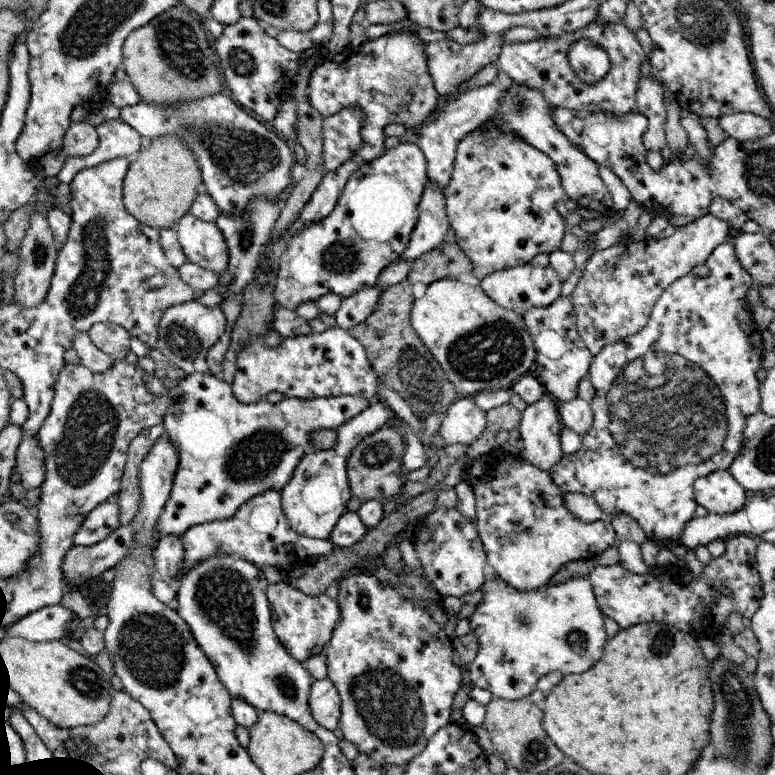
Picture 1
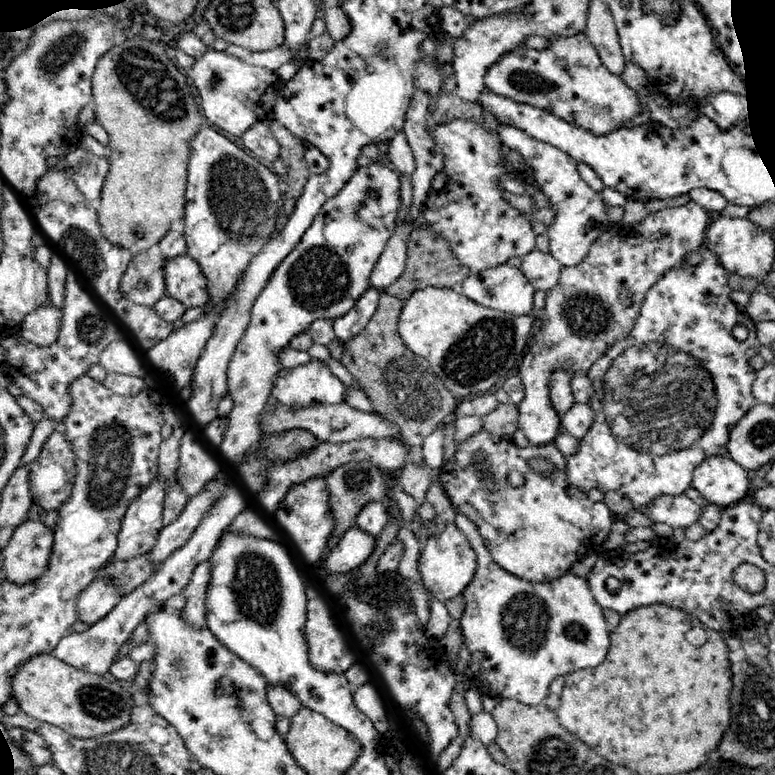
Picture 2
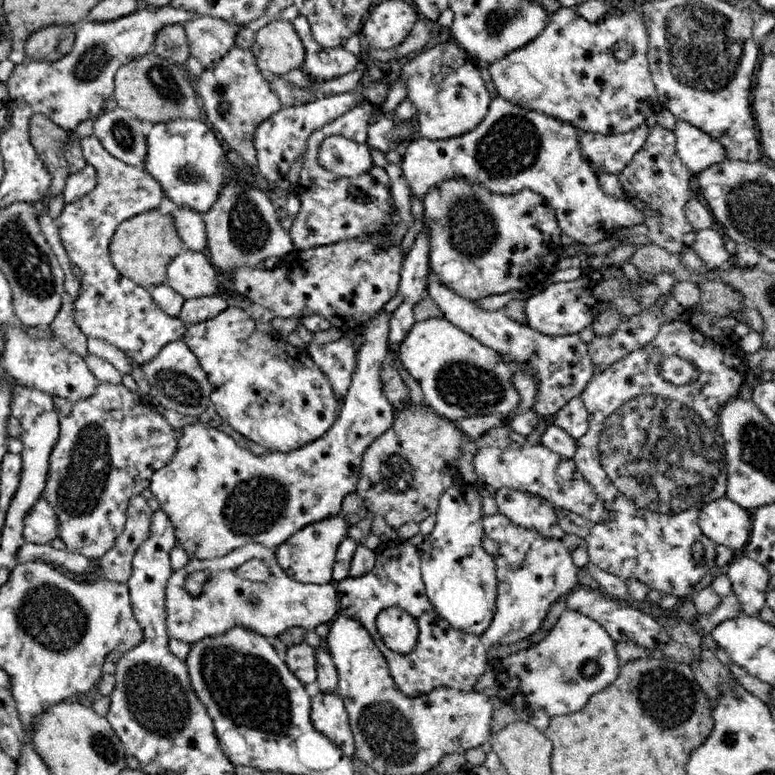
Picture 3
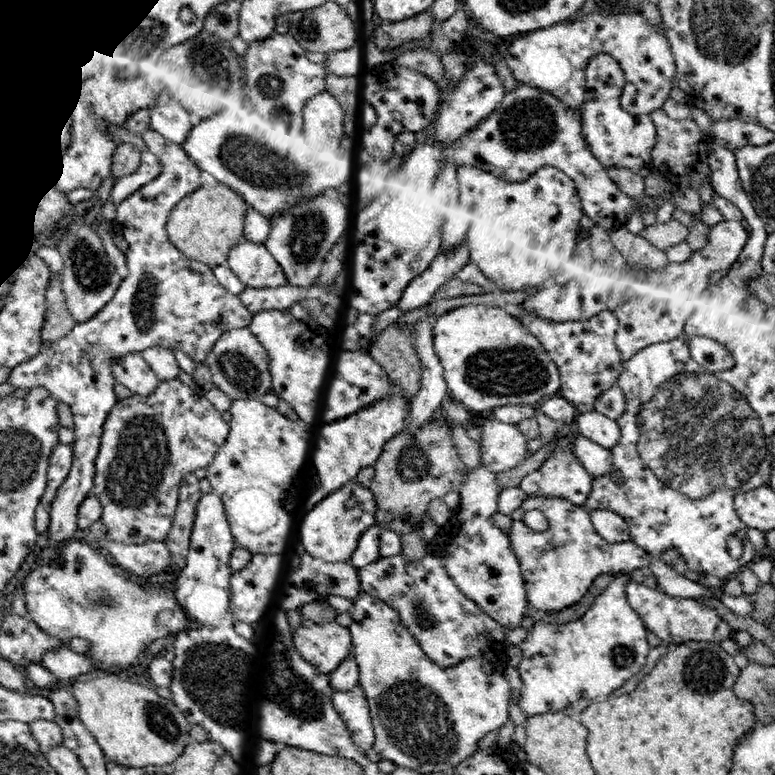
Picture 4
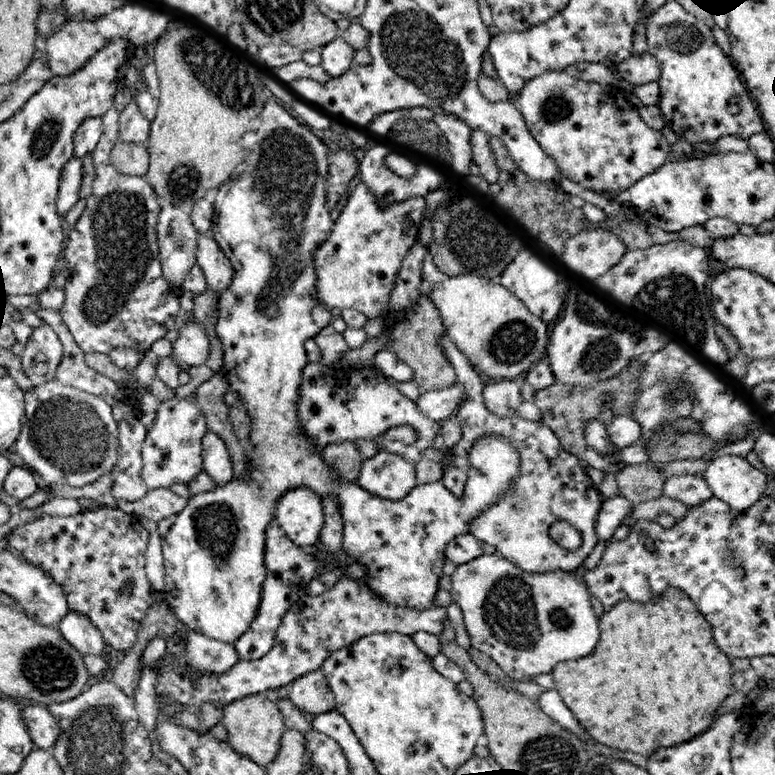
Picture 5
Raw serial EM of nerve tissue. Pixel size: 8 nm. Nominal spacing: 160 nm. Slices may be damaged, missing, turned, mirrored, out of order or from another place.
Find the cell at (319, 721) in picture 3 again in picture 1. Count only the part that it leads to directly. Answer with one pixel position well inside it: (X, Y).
(326, 703)

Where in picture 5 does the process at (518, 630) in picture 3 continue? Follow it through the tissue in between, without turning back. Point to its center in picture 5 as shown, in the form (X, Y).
(551, 488)

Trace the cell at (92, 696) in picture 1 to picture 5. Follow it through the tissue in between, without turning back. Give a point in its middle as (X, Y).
(27, 661)

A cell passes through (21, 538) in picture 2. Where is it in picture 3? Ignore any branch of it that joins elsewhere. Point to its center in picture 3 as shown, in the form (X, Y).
(51, 634)

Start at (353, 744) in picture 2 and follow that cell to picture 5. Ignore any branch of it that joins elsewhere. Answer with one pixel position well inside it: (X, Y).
(255, 726)

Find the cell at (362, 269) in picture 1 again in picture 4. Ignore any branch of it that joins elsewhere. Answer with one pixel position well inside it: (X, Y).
(366, 264)

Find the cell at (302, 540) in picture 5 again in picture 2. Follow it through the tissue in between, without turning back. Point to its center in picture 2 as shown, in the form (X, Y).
(304, 526)

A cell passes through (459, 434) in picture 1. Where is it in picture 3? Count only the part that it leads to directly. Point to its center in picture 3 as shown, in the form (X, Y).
(533, 469)

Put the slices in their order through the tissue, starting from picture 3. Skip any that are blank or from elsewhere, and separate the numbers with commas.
3, 4, 1, 2, 5

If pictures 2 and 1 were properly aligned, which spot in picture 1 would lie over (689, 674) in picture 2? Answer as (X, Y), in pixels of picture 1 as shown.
(676, 689)

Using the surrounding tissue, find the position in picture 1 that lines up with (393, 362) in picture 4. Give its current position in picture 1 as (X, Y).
(369, 339)

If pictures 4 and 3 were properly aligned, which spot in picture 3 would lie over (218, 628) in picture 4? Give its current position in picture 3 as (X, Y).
(154, 642)

